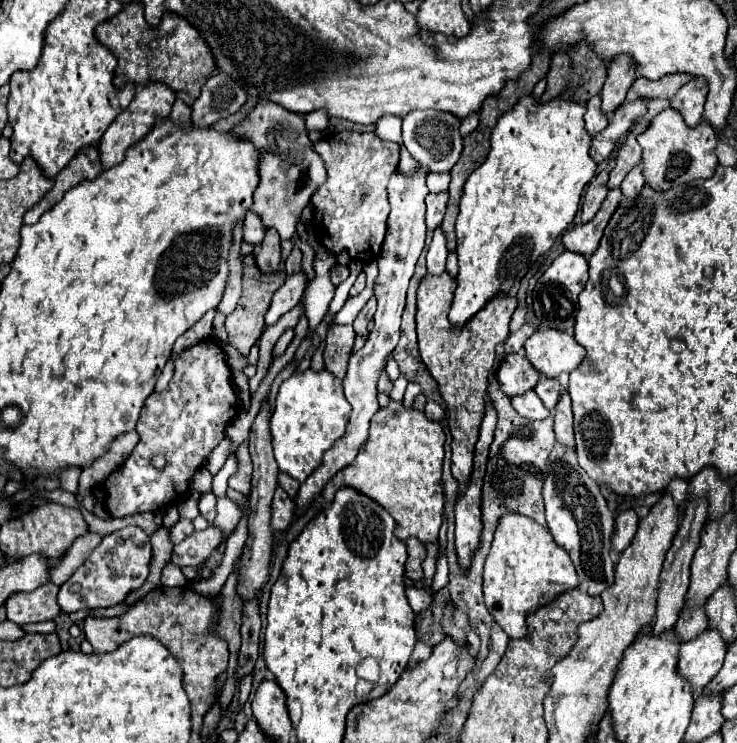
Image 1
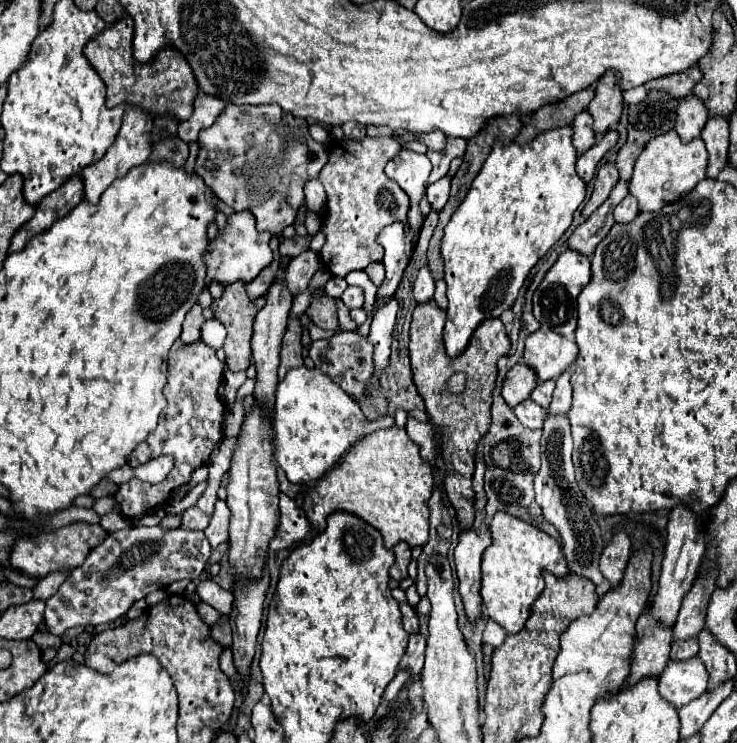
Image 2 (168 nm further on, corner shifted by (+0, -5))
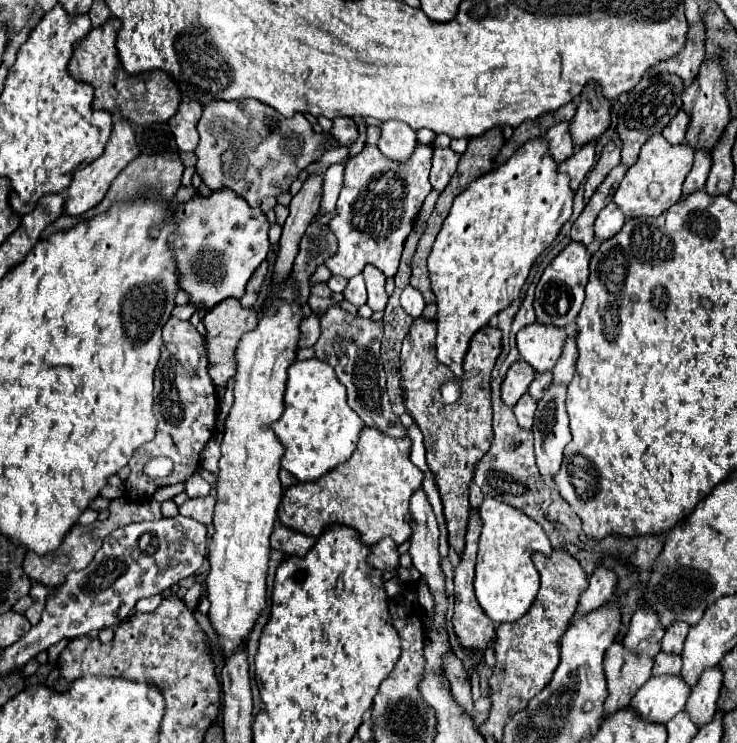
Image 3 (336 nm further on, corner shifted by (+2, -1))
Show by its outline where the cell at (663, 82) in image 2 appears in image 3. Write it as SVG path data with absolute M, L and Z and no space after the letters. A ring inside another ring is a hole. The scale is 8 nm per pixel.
M696 23L696 25L690 25L684 51L680 51L676 57L672 57L668 61L654 65L648 73L650 75L672 73L682 79L694 79L698 75L698 69L702 63L704 63L704 25Z

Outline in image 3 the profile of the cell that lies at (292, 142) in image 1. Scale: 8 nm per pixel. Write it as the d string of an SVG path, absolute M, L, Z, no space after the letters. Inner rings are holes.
M214 101L204 105L198 121L200 143L196 147L196 173L212 191L228 187L248 205L268 213L276 207L278 197L290 191L292 181L310 163L318 161L324 151L338 147L336 137L314 133L302 113L286 119L260 101Z

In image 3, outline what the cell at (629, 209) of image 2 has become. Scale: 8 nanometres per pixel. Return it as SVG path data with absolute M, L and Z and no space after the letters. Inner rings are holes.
M610 203L600 211L600 215L596 219L596 225L594 225L596 237L602 239L602 241L612 237L622 229L624 223L626 223L626 217L620 213L620 209L616 209L614 203Z

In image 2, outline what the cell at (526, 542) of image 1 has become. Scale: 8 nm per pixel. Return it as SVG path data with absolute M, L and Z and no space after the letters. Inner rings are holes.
M502 511L494 513L490 521L490 531L492 531L492 545L482 555L480 595L486 605L486 615L500 627L504 627L506 633L518 633L528 619L528 611L532 609L534 601L540 597L544 589L542 571L546 569L554 575L564 577L568 573L566 559L556 539L508 513Z

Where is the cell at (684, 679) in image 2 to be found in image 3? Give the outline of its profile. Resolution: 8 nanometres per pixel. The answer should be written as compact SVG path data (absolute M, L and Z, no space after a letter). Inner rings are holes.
M652 677L632 697L632 707L652 723L666 723L680 713L688 701L690 685L684 685L684 677Z

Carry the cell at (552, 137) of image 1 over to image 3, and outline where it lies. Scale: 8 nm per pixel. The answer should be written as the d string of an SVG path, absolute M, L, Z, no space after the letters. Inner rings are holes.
M540 137L524 143L506 163L476 177L466 191L454 199L450 215L446 217L428 257L428 271L438 305L438 361L450 367L456 377L462 377L462 359L468 351L472 335L480 327L488 325L492 315L506 309L520 295L532 263L556 239L562 225L570 219L572 197L574 191L570 189L568 175L558 171L558 163L548 153L548 141Z

